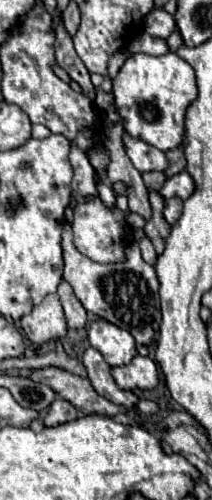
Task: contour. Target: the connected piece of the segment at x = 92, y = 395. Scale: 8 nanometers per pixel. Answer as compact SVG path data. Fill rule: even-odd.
M60 367L34 369L30 373L30 379L36 383L44 383L58 397L70 401L84 415L98 413L98 415L114 417L118 413L124 413L124 407L118 407L118 405L110 403L108 399L104 399L102 395L98 395L88 379L82 379L74 373L68 373L66 369L60 369Z

